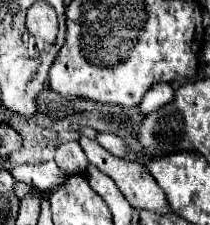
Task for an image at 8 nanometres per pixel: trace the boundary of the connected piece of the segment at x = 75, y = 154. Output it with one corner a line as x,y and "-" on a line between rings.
68,141
58,145
56,149
56,165
64,175
78,175
84,173
88,167
88,159
78,141

